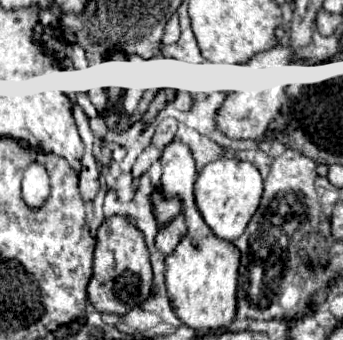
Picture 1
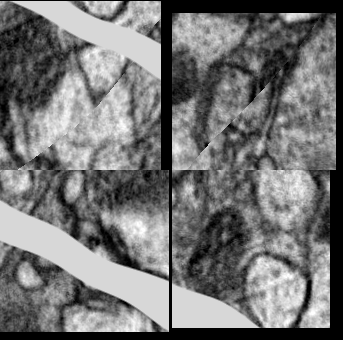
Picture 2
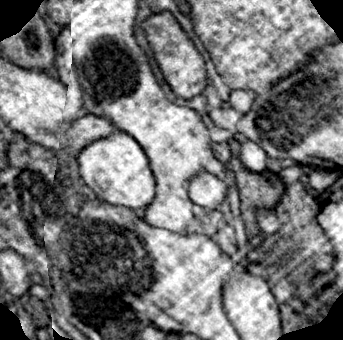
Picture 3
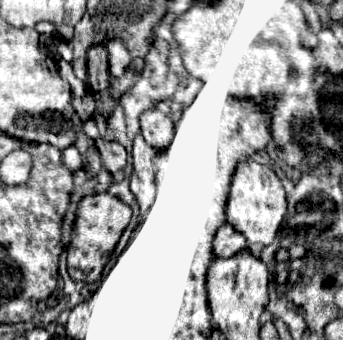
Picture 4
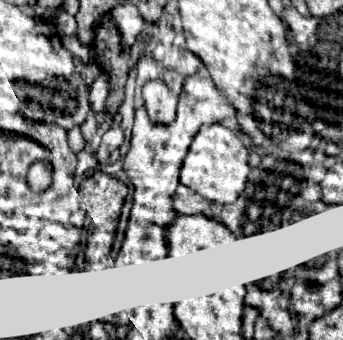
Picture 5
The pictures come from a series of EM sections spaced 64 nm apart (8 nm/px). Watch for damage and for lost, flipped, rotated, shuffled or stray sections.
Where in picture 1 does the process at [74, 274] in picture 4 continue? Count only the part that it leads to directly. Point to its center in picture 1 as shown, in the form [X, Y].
[123, 274]

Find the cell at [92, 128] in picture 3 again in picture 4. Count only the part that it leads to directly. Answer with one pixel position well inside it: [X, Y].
[227, 244]

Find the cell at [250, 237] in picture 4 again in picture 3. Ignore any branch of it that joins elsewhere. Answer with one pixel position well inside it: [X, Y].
[116, 169]

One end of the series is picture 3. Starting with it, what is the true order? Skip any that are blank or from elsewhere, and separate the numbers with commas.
3, 2, 5, 4, 1

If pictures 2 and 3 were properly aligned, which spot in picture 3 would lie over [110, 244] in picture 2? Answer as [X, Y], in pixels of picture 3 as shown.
[318, 167]

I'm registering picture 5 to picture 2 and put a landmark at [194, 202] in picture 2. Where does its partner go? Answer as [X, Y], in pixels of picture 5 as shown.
[302, 292]

